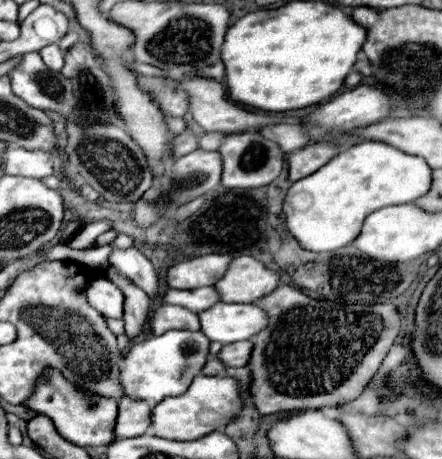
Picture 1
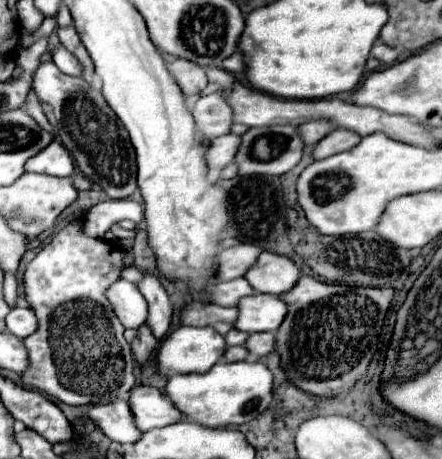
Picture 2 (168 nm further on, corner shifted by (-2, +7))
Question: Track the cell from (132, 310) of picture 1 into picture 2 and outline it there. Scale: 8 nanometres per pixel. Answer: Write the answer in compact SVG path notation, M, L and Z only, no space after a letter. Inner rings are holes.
M148 323L140 325L140 329L136 331L136 337L132 341L132 353L138 359L138 363L146 363L150 353L156 349L156 345L158 345L158 339L152 337L152 333L148 329Z

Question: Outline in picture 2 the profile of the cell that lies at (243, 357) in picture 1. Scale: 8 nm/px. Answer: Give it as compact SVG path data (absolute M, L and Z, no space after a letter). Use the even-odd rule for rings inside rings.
M254 333L246 339L244 347L252 357L262 357L274 351L274 333Z

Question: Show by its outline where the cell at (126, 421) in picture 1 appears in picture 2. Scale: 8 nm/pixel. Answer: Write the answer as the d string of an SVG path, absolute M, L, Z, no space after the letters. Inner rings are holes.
M146 385L134 387L130 391L128 405L132 409L134 423L142 433L182 419L182 413L176 411L156 387L146 387Z

